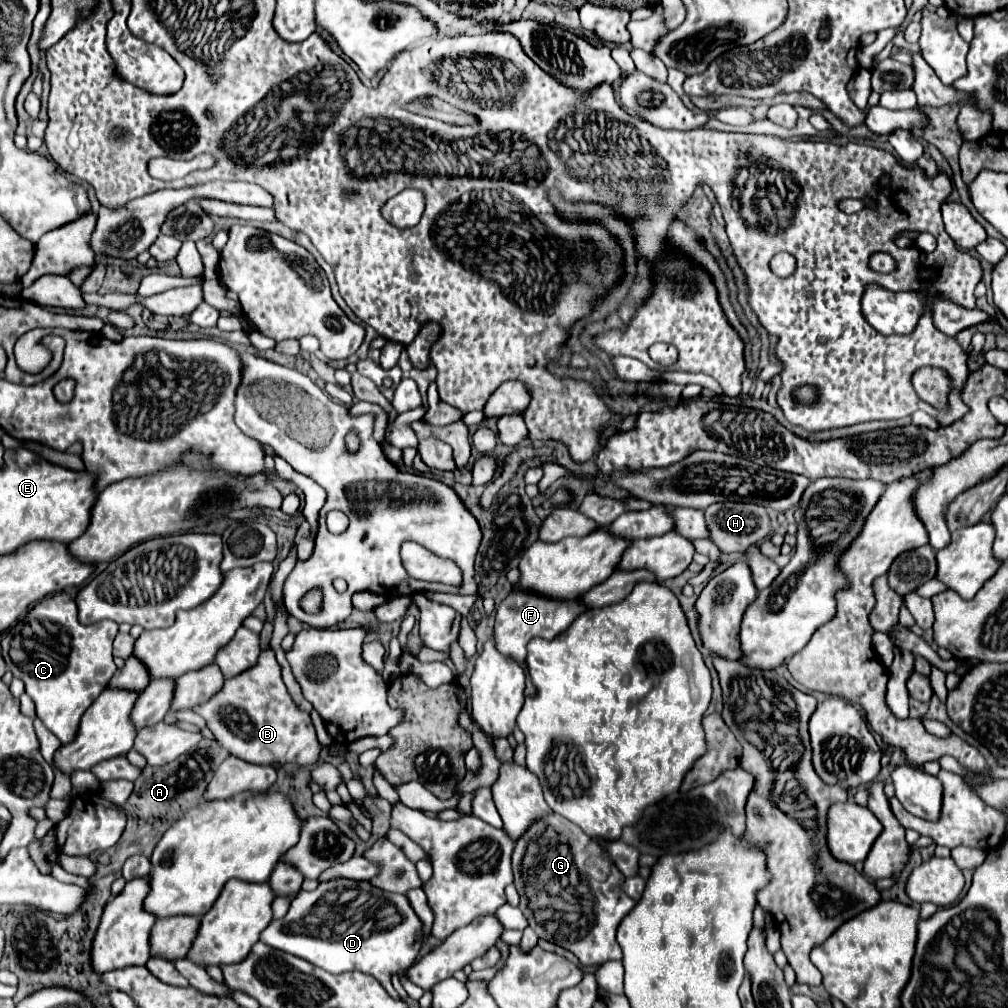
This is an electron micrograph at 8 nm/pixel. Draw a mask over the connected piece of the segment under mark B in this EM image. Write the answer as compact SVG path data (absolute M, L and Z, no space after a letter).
M270 648L262 650L256 666L226 680L218 694L214 694L208 702L194 706L192 710L206 720L206 726L212 730L214 738L230 754L244 758L246 762L272 766L288 762L310 766L318 762L322 744L316 738L310 714L294 706L282 682L276 656Z

